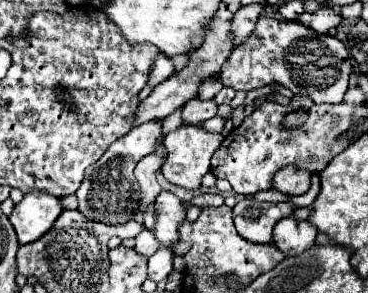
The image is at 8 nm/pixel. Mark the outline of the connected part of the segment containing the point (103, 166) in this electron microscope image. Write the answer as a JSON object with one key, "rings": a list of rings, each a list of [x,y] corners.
{"rings":[[[146,122],[142,126],[132,128],[126,136],[122,136],[114,144],[110,144],[110,148],[102,154],[102,158],[98,162],[94,162],[90,168],[86,168],[86,178],[76,192],[78,202],[80,202],[78,210],[86,218],[90,218],[94,222],[102,222],[102,224],[112,224],[112,226],[126,224],[132,220],[134,212],[138,210],[140,198],[142,198],[138,180],[134,178],[134,166],[138,164],[140,158],[144,158],[146,154],[150,154],[150,150],[154,150],[154,142],[162,136],[160,124],[162,122]]]}

